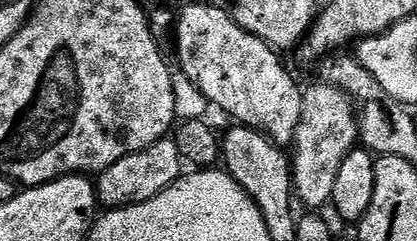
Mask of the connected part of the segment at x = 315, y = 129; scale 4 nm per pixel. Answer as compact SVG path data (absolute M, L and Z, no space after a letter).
M316 81L313 87L303 88L302 117L298 121L294 148L296 159L291 160L292 182L295 194L305 203L305 208L320 209L334 193L334 181L338 181L338 169L342 161L354 150L360 138L358 115L345 91L329 83Z

